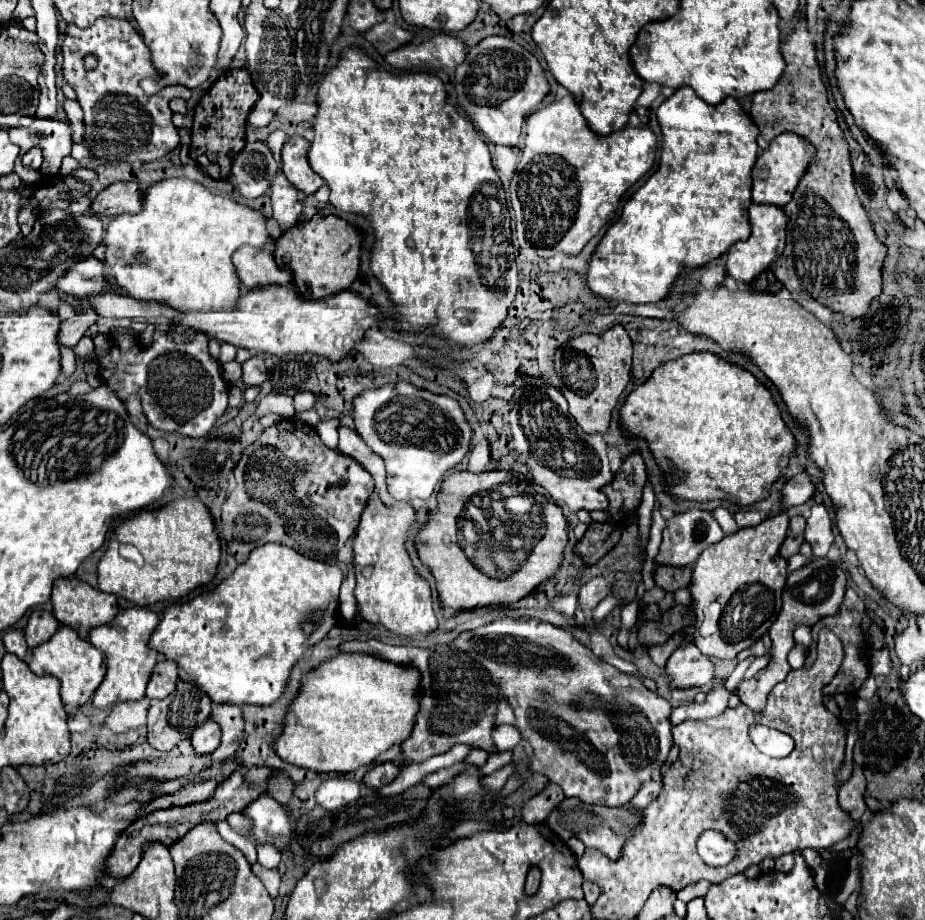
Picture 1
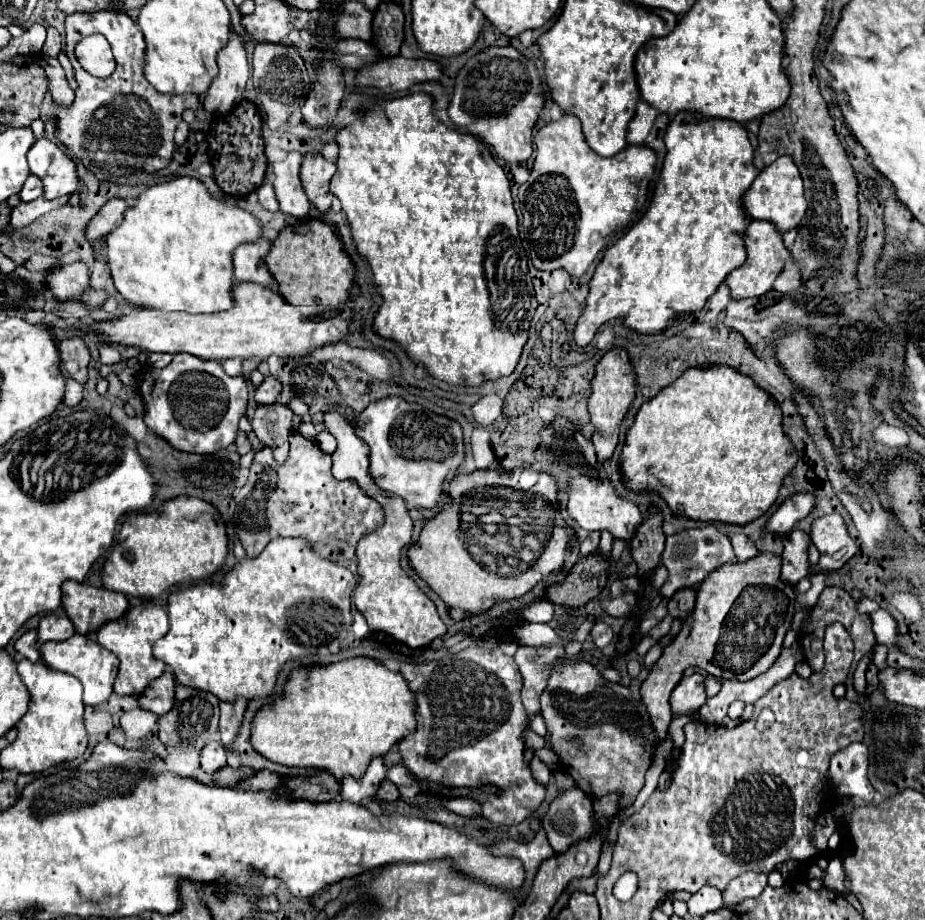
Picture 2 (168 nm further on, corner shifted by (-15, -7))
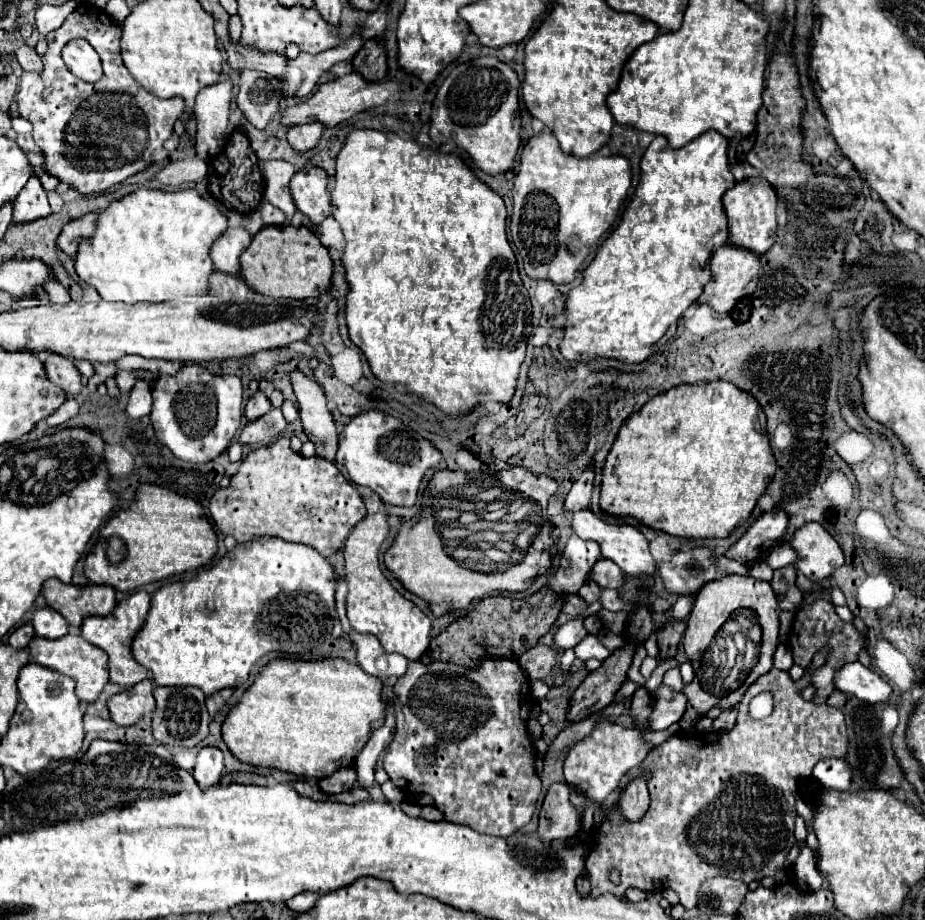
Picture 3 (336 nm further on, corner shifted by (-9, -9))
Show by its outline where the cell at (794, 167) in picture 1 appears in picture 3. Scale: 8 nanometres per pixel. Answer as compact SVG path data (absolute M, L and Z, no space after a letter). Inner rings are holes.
M748 165L745 168L745 180L737 182L729 192L725 192L725 212L729 220L729 244L747 248L751 252L763 254L767 252L775 242L777 232L777 194L775 188L759 178L760 173L754 167Z

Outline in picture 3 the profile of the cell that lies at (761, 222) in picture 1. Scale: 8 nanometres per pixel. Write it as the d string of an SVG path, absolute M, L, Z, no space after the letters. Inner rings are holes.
M725 244L725 246L717 248L717 252L711 258L713 282L705 286L705 290L697 302L711 306L715 312L729 312L741 298L751 296L755 292L761 270L763 270L761 256L753 256L753 252L745 252L741 248L733 248L731 244Z

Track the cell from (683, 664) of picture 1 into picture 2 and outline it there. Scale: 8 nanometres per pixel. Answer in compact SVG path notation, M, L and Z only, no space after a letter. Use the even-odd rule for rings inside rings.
M693 674L689 678L683 678L681 684L671 694L671 712L673 716L681 716L687 712L695 712L705 704L705 686L703 686L703 676Z

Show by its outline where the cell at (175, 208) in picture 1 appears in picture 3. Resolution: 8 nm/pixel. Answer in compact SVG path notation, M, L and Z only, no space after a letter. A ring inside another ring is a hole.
M139 188L121 200L111 202L97 220L95 236L79 244L75 258L77 274L83 282L97 288L103 300L107 302L125 302L125 304L151 304L151 302L169 302L185 296L203 296L209 288L209 276L215 266L209 256L213 240L227 232L229 220L223 212L211 206L199 196L195 188L185 188L177 192Z

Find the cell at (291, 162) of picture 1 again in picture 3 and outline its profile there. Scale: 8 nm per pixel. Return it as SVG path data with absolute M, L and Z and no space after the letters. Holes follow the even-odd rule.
M311 166L311 168L303 168L299 170L293 180L291 180L291 194L293 194L293 200L297 204L297 208L311 218L313 224L321 224L329 214L331 214L331 198L329 198L329 190L327 190L327 184L329 184L329 176L323 168L319 166Z

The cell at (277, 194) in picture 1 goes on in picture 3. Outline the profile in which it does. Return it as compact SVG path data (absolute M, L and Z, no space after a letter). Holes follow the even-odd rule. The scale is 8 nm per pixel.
M269 160L261 168L263 172L263 186L265 186L265 198L285 212L285 216L291 220L297 208L293 208L293 196L289 196L289 180L295 174L293 164L285 160Z

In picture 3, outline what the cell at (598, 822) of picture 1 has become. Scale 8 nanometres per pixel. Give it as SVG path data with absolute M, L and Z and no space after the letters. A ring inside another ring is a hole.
M565 782L551 784L543 808L539 812L539 838L545 842L565 840L579 830L579 812L569 802L569 786Z

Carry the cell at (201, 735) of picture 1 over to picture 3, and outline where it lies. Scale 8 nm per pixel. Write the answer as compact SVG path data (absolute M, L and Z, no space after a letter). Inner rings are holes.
M203 746L197 754L197 764L193 776L201 784L201 788L209 788L221 780L223 772L223 752L215 746Z

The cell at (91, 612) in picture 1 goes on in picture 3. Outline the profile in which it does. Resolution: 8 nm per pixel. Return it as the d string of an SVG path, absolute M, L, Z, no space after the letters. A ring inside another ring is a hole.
M57 578L43 584L43 596L73 628L79 628L89 616L107 616L117 606L115 590L111 586L75 586L63 584Z

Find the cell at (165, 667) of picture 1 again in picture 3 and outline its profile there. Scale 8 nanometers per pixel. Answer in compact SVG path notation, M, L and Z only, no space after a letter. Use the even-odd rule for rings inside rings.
M145 678L141 684L113 696L109 700L111 720L119 726L133 726L139 722L147 712L153 712L155 700L153 700L153 680Z

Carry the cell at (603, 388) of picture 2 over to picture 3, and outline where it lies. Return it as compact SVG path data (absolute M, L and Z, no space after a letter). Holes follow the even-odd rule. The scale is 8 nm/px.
M591 462L587 466L587 470L583 470L583 476L573 484L571 492L567 494L567 498L565 498L567 510L581 510L581 508L589 506L591 492L593 492L593 478L595 478L595 468Z

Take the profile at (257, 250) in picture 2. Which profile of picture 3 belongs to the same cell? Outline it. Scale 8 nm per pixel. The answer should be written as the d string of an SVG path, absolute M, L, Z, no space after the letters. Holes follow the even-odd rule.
M229 228L211 246L211 258L213 258L215 268L221 272L227 272L231 276L237 274L241 278L239 256L241 256L241 252L245 252L245 248L251 244L251 240L253 240L253 236L245 228Z

